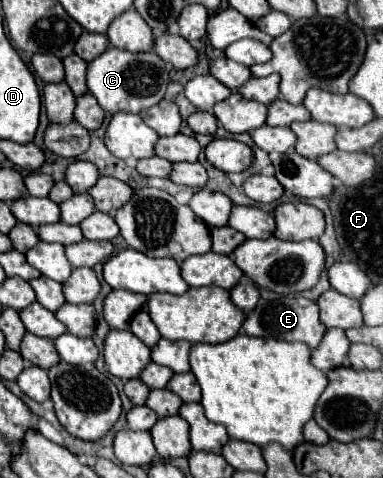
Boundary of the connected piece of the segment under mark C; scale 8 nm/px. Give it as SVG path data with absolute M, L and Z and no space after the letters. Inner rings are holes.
M109 46L87 68L87 88L97 98L99 106L109 114L119 114L119 112L139 114L143 108L159 104L163 100L167 84L169 84L169 74L165 62L153 50L143 54L133 54Z

